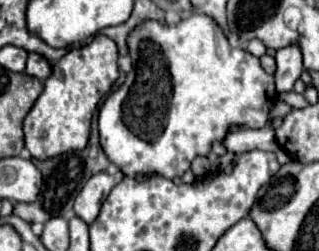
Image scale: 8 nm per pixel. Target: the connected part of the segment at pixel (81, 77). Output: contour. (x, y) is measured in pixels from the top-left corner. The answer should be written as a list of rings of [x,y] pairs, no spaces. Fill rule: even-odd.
[[[97,34],[89,44],[69,50],[63,58],[51,64],[51,74],[45,80],[43,92],[23,120],[25,148],[33,158],[47,160],[55,154],[83,150],[83,146],[87,146],[93,112],[119,78],[117,56],[115,42],[103,34]]]

